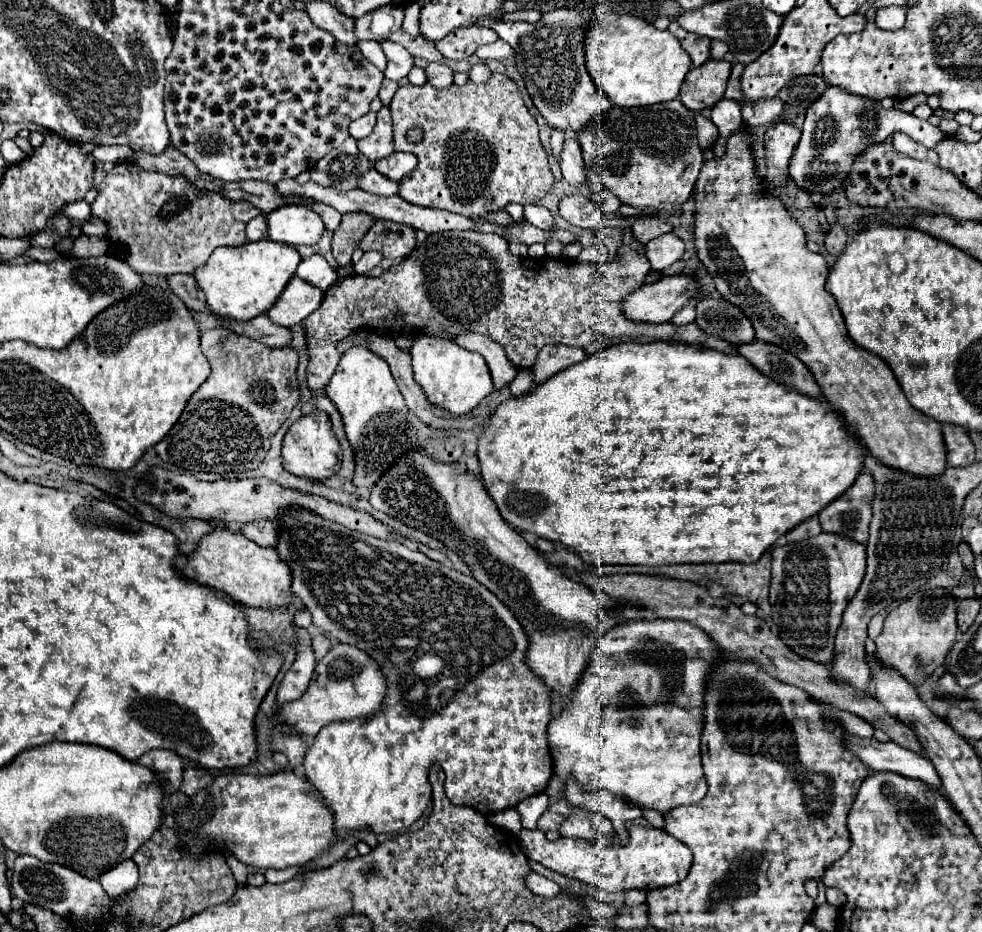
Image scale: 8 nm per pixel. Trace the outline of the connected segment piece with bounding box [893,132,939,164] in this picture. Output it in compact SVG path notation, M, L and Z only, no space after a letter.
M895 132L895 134L893 134L893 144L895 144L895 148L897 148L901 154L907 154L907 156L911 156L911 158L929 160L929 162L935 162L935 164L939 162L939 156L937 156L933 150L923 148L923 144L911 140L911 138L909 138L907 134L903 134L903 132Z

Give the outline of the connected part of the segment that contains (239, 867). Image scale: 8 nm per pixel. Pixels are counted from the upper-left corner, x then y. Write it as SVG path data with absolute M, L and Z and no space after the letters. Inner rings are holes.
M231 853L226 856L227 864L229 865L235 880L238 883L246 884L248 869L245 864L239 862Z

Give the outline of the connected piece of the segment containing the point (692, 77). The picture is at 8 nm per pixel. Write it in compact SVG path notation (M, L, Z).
M709 58L707 64L693 68L681 86L681 102L693 112L713 108L725 94L731 68L731 62L713 58Z

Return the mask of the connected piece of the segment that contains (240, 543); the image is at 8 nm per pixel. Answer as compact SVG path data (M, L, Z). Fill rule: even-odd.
M219 528L211 534L207 534L193 556L189 556L185 564L185 578L191 582L197 582L201 586L219 590L227 596L231 596L235 602L243 606L273 610L273 608L287 608L291 602L291 568L285 560L279 560L279 554L273 548L261 548L255 542L247 540L241 532L233 532L229 528Z

